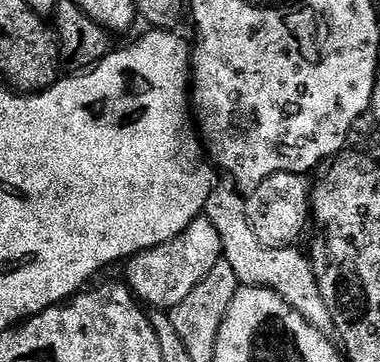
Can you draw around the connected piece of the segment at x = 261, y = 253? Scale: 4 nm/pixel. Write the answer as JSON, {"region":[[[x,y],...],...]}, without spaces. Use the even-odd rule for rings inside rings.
{"region":[[[232,183],[214,187],[209,200],[205,203],[203,215],[208,218],[215,230],[219,230],[223,259],[235,270],[235,278],[246,288],[269,288],[279,294],[290,306],[311,326],[329,334],[334,331],[331,310],[327,310],[327,302],[323,302],[323,294],[317,281],[319,272],[313,264],[300,252],[297,246],[283,249],[269,249],[255,238],[251,223],[247,218],[246,197]]]}

